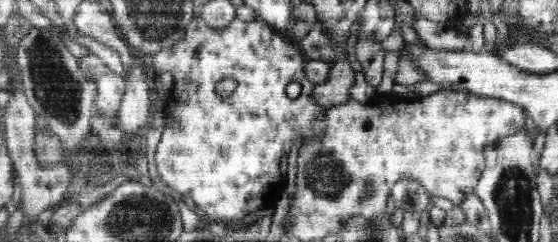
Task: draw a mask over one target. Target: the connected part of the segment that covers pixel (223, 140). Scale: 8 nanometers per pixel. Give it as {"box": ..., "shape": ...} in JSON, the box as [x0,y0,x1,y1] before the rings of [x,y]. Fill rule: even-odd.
{"box":[148,16,326,226],"shape":[[[196,16],[189,23],[189,27],[185,29],[185,37],[181,37],[181,41],[177,41],[177,45],[173,45],[171,49],[161,49],[159,53],[151,56],[148,63],[149,69],[153,69],[159,75],[164,72],[173,74],[173,86],[165,99],[165,126],[160,141],[156,146],[154,156],[155,165],[159,172],[159,179],[163,183],[167,183],[168,191],[171,193],[177,192],[179,199],[189,202],[194,208],[194,211],[199,213],[203,226],[219,223],[220,221],[243,220],[248,214],[265,210],[268,207],[273,208],[275,201],[277,201],[277,185],[273,185],[273,183],[281,183],[281,165],[285,165],[283,155],[289,155],[291,145],[293,145],[293,139],[301,135],[305,141],[320,140],[320,137],[324,135],[325,124],[323,121],[326,116],[325,107],[319,107],[314,104],[311,93],[313,93],[313,88],[316,85],[313,82],[309,82],[309,77],[305,74],[305,59],[303,59],[301,51],[295,45],[291,45],[287,39],[283,39],[281,35],[273,33],[273,27],[261,19],[249,22],[241,21],[239,17],[235,17],[223,29],[213,29],[212,26],[205,25],[203,17]],[[227,78],[235,80],[237,87],[229,97],[223,98],[215,92],[215,84]],[[297,81],[301,83],[301,95],[297,99],[289,99],[285,92],[285,87],[289,83],[295,83]]]}

